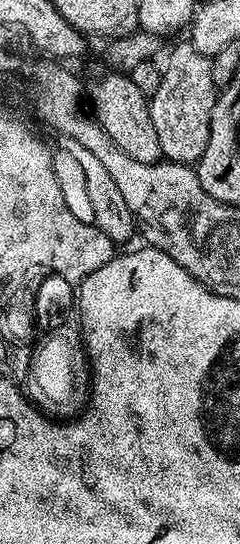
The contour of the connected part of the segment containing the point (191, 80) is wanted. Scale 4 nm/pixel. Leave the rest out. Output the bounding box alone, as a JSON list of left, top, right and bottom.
[148,40,220,163]

